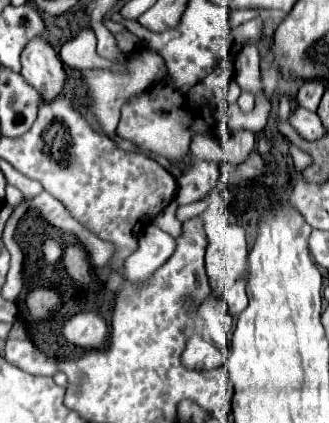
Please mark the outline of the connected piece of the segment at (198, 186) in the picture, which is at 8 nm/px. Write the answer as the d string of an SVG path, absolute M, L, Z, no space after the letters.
M192 161L178 180L174 200L179 205L203 199L219 181L219 163L213 161Z

